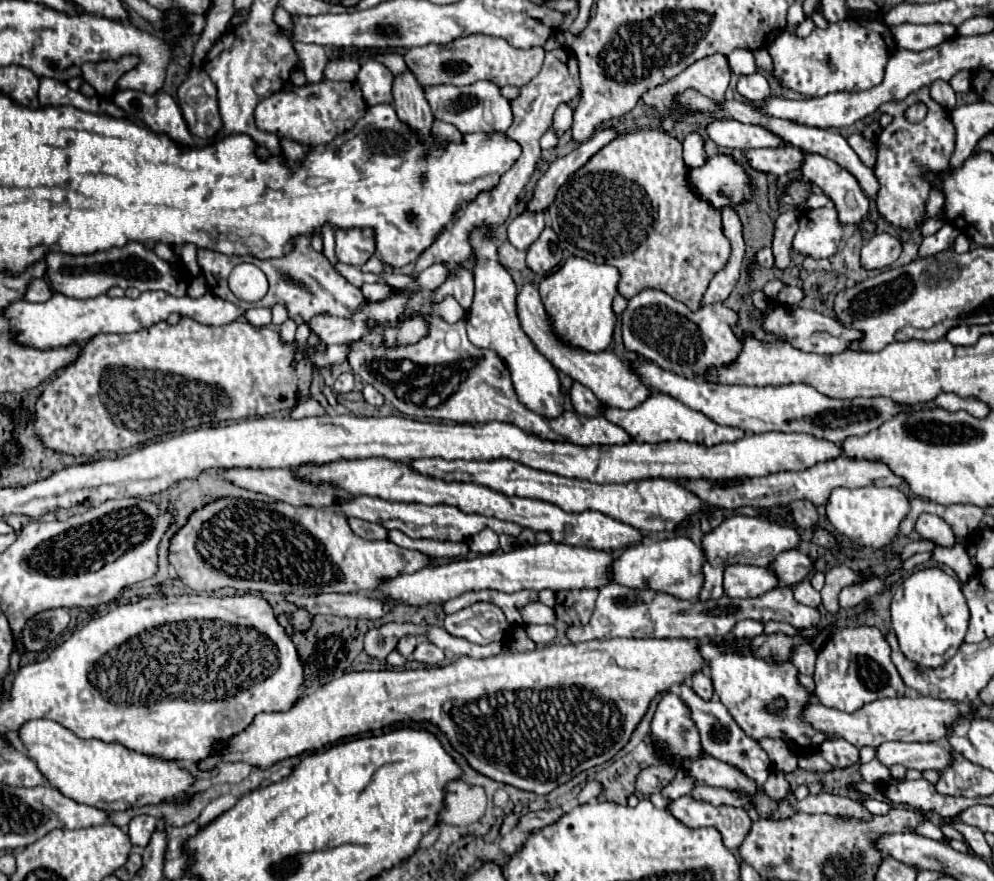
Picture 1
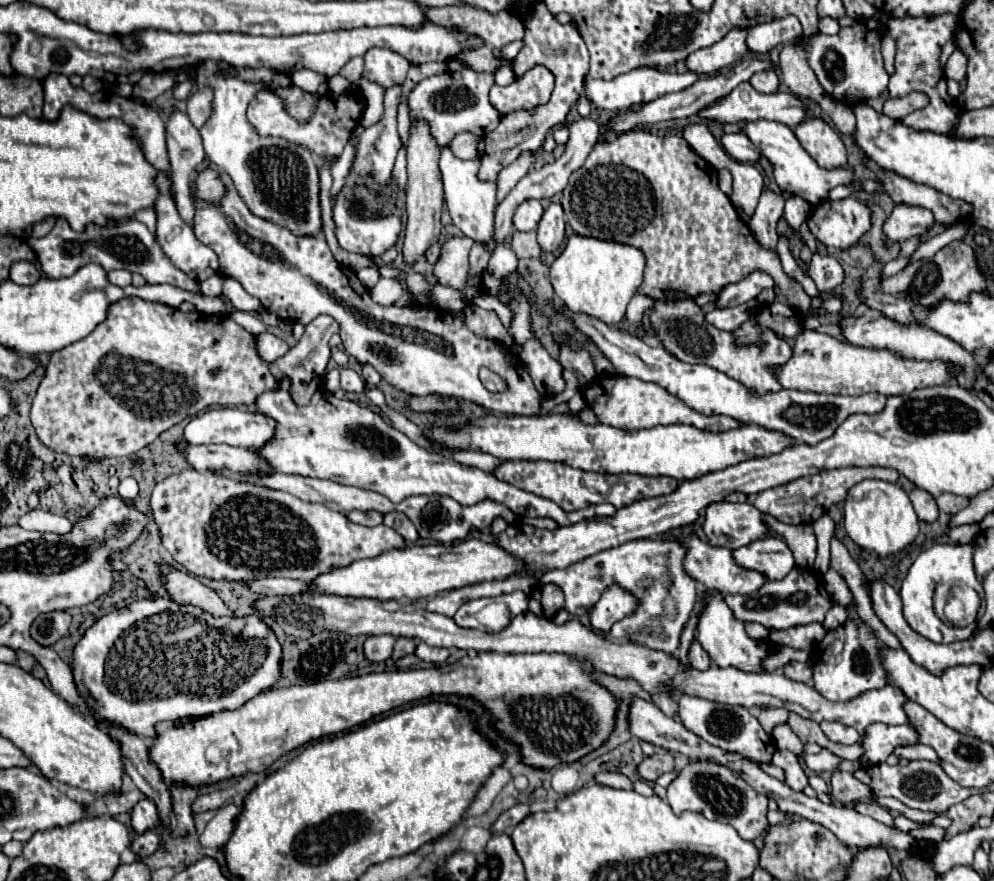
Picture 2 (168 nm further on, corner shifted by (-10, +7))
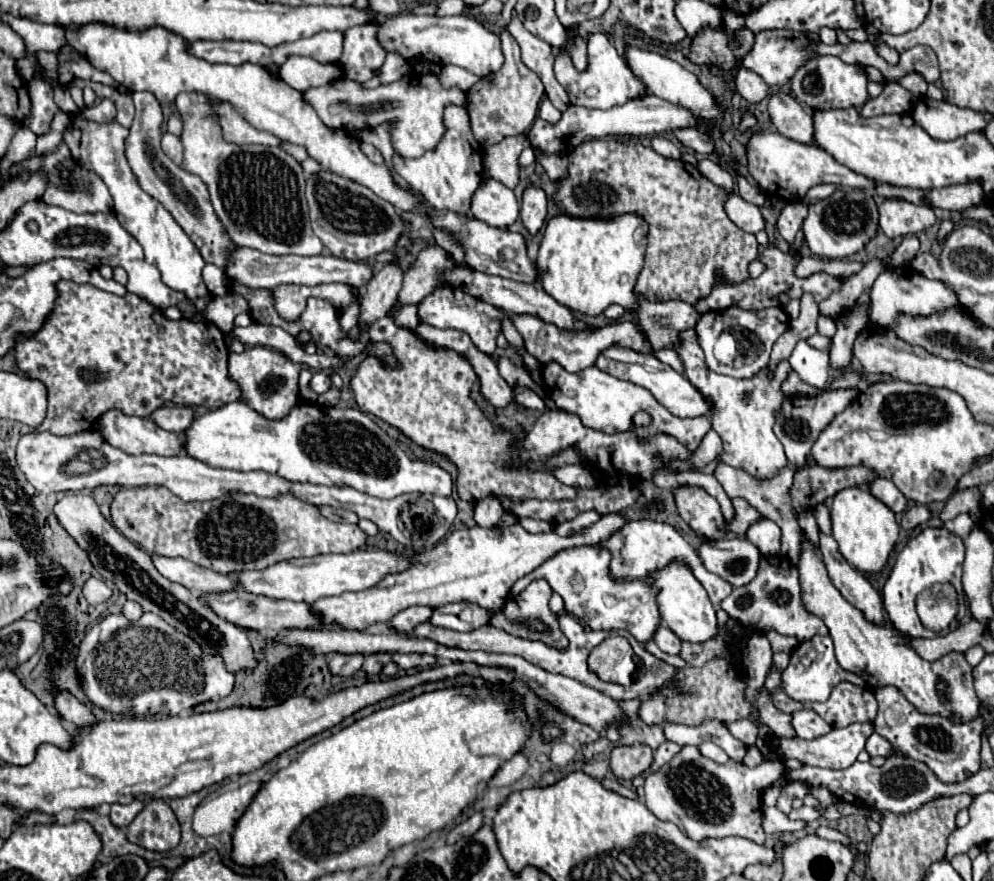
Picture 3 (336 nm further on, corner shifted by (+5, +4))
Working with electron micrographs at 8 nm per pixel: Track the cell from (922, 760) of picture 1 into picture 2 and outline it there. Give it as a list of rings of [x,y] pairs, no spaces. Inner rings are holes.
[[[872,723],[868,725],[868,731],[864,731],[860,739],[864,753],[858,761],[868,761],[876,765],[876,763],[886,761],[886,757],[892,753],[896,745],[912,745],[912,743],[918,743],[916,731],[912,727]]]

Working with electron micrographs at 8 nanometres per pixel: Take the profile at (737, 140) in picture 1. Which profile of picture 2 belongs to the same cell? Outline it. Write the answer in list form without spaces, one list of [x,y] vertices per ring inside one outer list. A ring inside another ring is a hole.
[[[752,121],[746,123],[744,133],[748,139],[762,151],[762,155],[772,163],[774,167],[774,181],[778,183],[780,191],[786,195],[796,195],[808,201],[810,205],[818,205],[828,199],[828,191],[836,185],[846,185],[854,179],[854,169],[850,165],[846,167],[834,167],[834,169],[824,169],[820,167],[798,143],[794,131],[788,125],[776,123],[776,121]]]

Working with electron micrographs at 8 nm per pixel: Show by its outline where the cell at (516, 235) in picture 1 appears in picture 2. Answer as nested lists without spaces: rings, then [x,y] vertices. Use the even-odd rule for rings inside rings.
[[[528,199],[528,201],[520,203],[520,207],[516,209],[516,213],[512,217],[512,223],[518,231],[532,231],[532,229],[536,229],[542,213],[544,213],[544,209],[542,209],[540,201]]]

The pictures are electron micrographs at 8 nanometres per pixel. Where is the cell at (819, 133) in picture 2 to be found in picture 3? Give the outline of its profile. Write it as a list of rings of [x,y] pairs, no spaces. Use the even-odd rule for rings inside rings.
[[[779,90],[775,96],[771,96],[769,114],[779,134],[799,144],[815,146],[813,116],[791,94]]]

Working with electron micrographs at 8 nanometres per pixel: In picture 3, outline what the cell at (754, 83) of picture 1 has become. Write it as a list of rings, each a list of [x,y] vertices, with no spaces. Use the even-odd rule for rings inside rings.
[[[739,70],[735,78],[737,92],[747,100],[747,102],[761,102],[769,94],[769,86],[765,86],[765,80],[751,70]]]

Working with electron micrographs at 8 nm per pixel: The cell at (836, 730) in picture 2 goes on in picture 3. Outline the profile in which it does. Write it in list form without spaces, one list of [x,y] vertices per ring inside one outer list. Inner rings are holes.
[[[799,710],[797,714],[793,714],[791,724],[793,724],[797,736],[803,740],[815,740],[815,738],[831,732],[831,726],[813,710]]]

